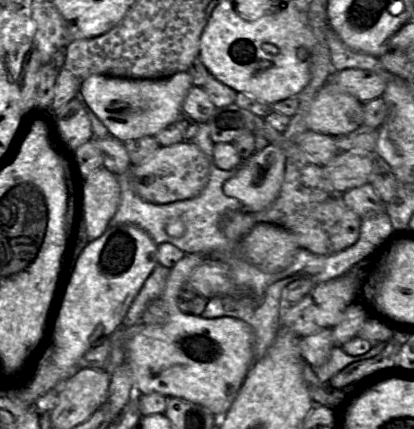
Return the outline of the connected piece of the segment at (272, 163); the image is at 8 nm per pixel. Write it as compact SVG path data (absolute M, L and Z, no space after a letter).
M268 145L247 159L241 160L236 175L223 185L226 196L238 199L243 205L243 211L254 213L268 208L278 197L285 174L286 156L277 145Z

